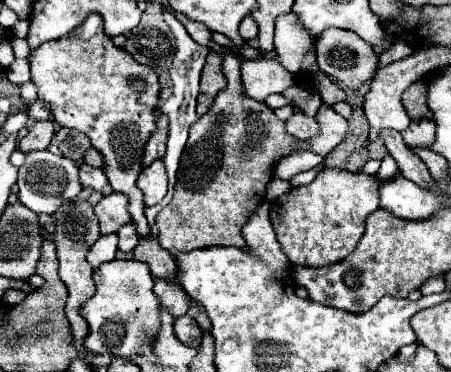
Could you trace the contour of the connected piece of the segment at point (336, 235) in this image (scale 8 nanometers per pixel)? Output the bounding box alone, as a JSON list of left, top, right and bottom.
[271,168,379,266]

